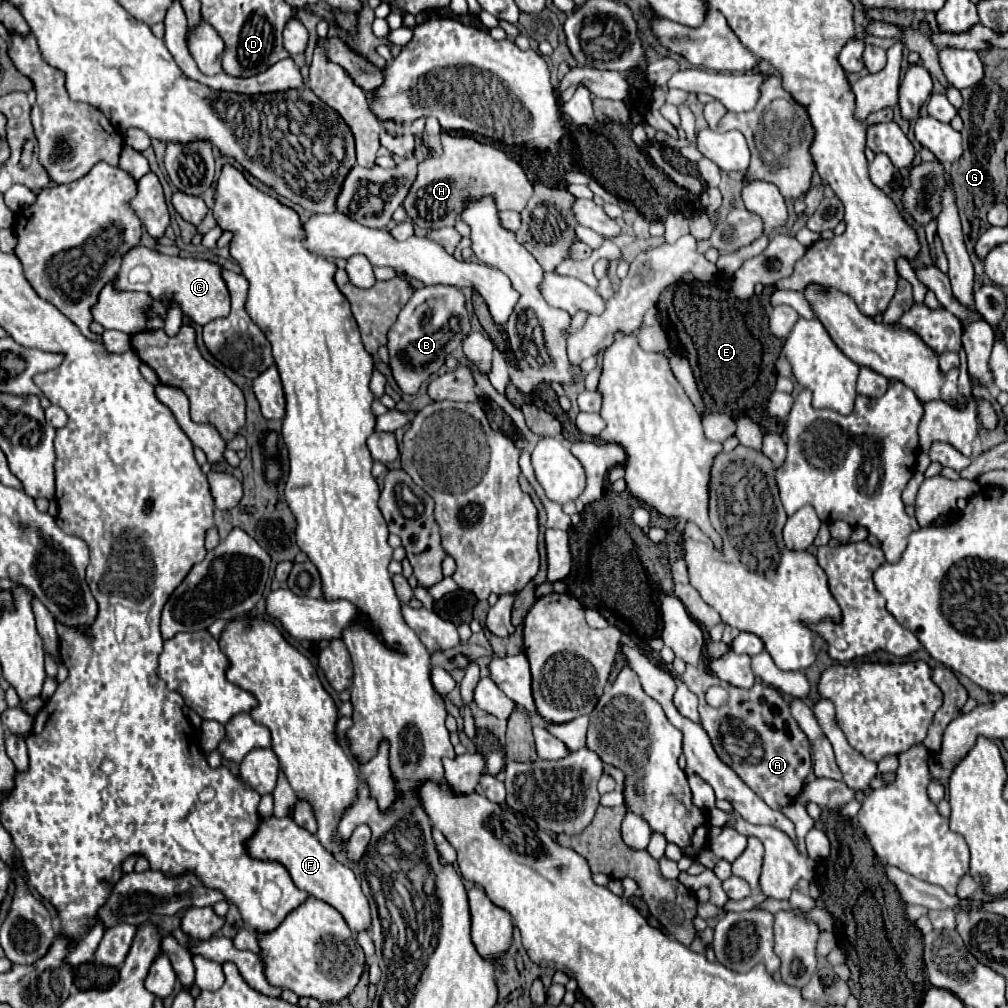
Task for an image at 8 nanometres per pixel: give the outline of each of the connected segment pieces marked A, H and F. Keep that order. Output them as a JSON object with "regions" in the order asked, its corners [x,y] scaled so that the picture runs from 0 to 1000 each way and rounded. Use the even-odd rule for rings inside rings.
{"regions":[[[[681,660],[677,676],[694,693],[696,721],[702,725],[710,747],[722,757],[732,771],[766,803],[776,803],[790,795],[802,767],[806,765],[806,751],[800,729],[794,725],[784,709],[782,697],[776,689],[758,678],[748,678],[744,684],[734,684],[718,678],[698,662]],[[714,680],[722,686],[722,695],[716,701],[704,701],[698,693],[702,682]]],[[[438,130],[438,154],[427,156],[415,164],[415,174],[399,201],[403,213],[407,213],[409,221],[427,229],[442,223],[450,223],[452,209],[456,209],[456,201],[460,201],[460,193],[492,193],[492,201],[496,209],[510,207],[518,209],[529,192],[527,181],[518,166],[504,158],[500,150],[490,144],[474,142],[468,136],[452,136]],[[500,158],[500,166],[496,168],[496,160]]],[[[266,811],[266,813],[260,813],[258,822],[246,834],[246,844],[254,852],[268,852],[268,854],[280,856],[286,862],[286,866],[288,866],[290,874],[294,876],[294,880],[306,884],[310,890],[313,890],[317,894],[323,894],[333,904],[337,904],[339,910],[343,912],[345,920],[351,926],[367,922],[365,892],[359,886],[357,874],[349,866],[349,862],[339,858],[339,856],[335,856],[329,850],[329,846],[325,846],[310,826],[302,824],[302,820],[296,820],[288,811],[282,811],[282,813]]]]}

